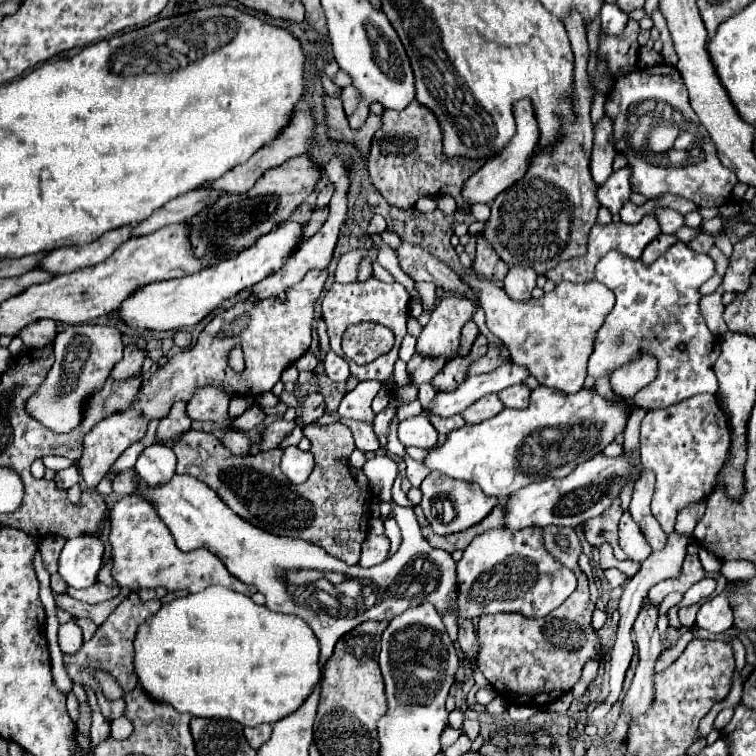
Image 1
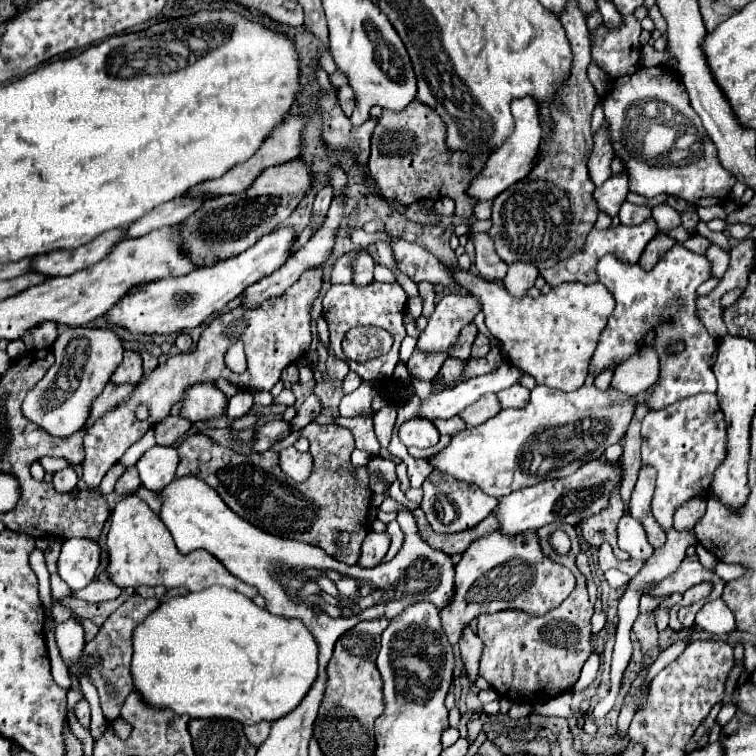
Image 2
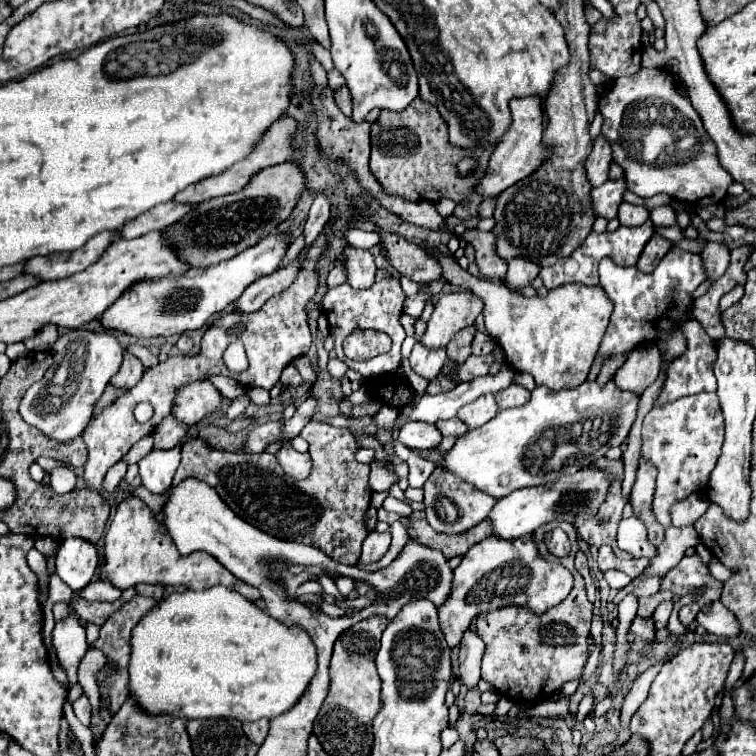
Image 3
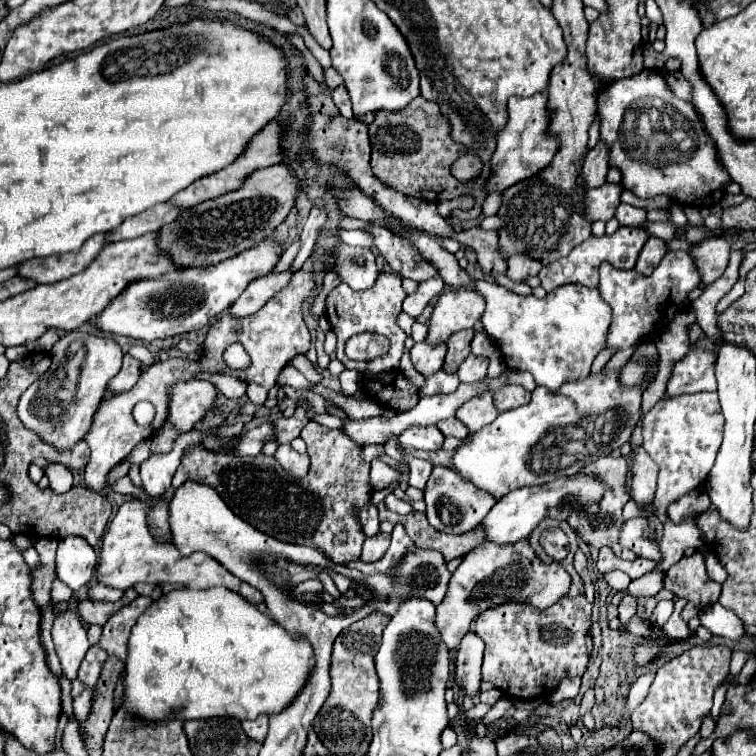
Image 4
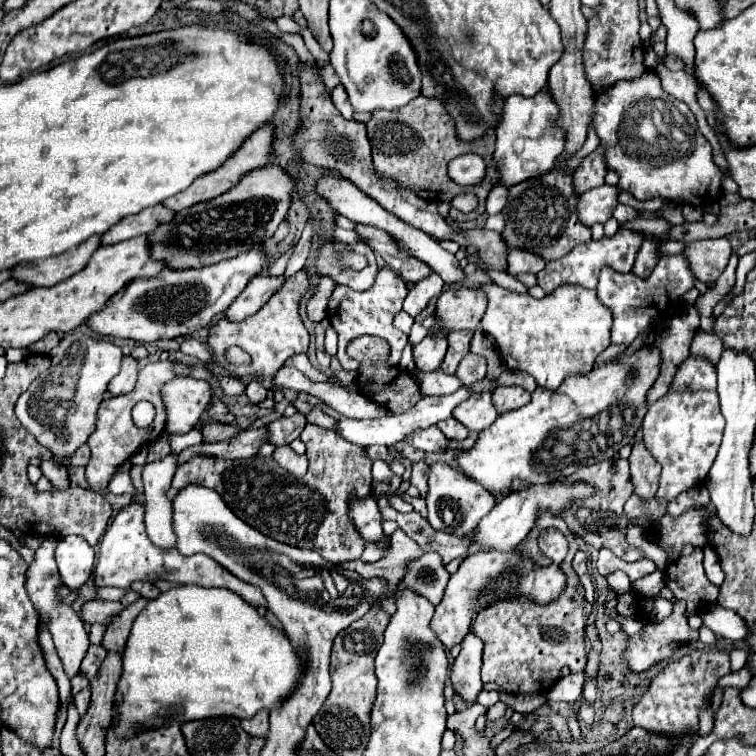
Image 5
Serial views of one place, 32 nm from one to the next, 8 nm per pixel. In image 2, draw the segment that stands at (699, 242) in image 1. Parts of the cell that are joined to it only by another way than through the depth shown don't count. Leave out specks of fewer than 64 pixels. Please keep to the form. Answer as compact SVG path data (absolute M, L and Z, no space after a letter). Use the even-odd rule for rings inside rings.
M692 236L692 238L688 238L686 242L682 242L682 246L684 248L688 248L690 252L696 252L696 254L704 254L706 250L708 250L708 246L710 246L710 240L708 238L704 238L704 236Z

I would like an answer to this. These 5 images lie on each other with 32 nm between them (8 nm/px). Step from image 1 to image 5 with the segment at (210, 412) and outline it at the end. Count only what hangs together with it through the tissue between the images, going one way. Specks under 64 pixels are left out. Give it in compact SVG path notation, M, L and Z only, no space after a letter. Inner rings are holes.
M174 378L162 386L166 406L166 428L172 434L186 434L212 402L212 388L204 380Z

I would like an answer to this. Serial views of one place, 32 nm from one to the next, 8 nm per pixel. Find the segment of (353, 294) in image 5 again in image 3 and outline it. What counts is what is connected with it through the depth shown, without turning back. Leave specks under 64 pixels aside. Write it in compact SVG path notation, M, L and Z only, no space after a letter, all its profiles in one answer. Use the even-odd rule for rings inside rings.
M396 276L392 278L384 278L384 280L378 280L372 288L368 290L354 290L350 288L348 284L340 284L332 290L326 292L324 296L324 314L330 322L330 334L334 336L336 340L336 356L341 361L346 362L348 368L360 372L364 378L374 378L374 376L384 376L384 374L390 374L394 370L398 370L400 366L400 348L402 348L402 342L406 338L406 332L404 328L400 326L400 314L402 314L402 304L404 304L404 298L406 294L402 292L400 288L400 280ZM354 330L378 330L378 332L384 332L392 338L392 348L390 348L390 354L384 356L384 358L376 358L372 362L354 362L354 360L348 360L345 356L342 344L344 338L354 332Z

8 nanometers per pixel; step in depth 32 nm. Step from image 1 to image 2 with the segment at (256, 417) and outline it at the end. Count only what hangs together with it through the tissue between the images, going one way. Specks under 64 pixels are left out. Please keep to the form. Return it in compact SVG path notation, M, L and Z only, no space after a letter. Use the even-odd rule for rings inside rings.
M246 414L246 416L242 416L242 418L238 418L238 420L234 420L232 424L230 424L230 430L232 432L240 432L240 430L248 430L248 428L252 428L254 424L256 424L256 416L254 414Z

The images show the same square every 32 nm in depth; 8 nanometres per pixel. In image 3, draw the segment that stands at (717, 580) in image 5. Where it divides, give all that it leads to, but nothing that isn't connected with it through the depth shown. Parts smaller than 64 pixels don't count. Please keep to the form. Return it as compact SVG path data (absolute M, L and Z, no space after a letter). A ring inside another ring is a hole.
M712 558L712 560L708 562L708 570L710 570L710 574L712 574L716 580L720 580L720 582L726 582L726 578L732 576L732 572L724 570L722 564L720 564L716 558Z

